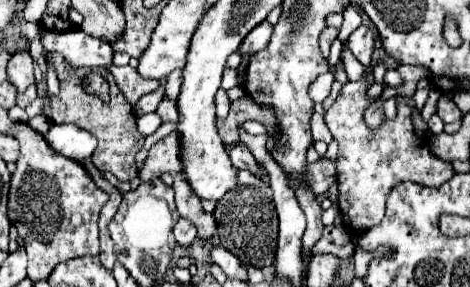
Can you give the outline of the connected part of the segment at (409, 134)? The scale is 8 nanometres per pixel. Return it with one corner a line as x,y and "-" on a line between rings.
362,25
350,35
348,47
352,49
354,57
364,65
364,77
356,83
344,85
340,97
336,103
326,111
324,119
332,133
332,137
338,141
338,159
336,159
336,179
340,189
338,207
344,219
346,229
358,233
368,231
370,227
378,225
384,217
384,203
386,195
390,193
390,187
394,187
400,181
414,181
426,187
438,187
446,183
452,175
452,163
438,159
428,143
426,137
420,137
412,125
412,107
408,103
398,105
398,113
394,119
384,119
382,127
370,129
364,123
364,109
370,107
376,99
368,97
368,89
374,83
370,59
374,49
374,35
372,31

